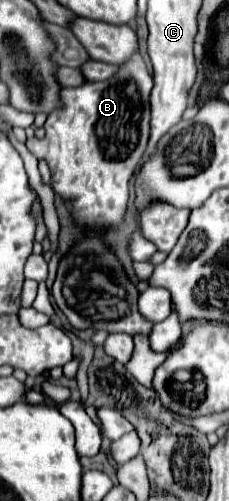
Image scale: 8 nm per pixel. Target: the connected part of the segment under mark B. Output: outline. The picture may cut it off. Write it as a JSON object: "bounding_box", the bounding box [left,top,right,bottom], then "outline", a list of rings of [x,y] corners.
{"bounding_box":[26,52,152,226],"outline":[[[136,52],[124,64],[118,66],[118,72],[104,82],[84,82],[76,88],[62,88],[58,98],[62,100],[62,108],[50,112],[44,130],[46,136],[38,140],[36,136],[26,140],[28,150],[40,160],[46,160],[52,172],[52,190],[66,198],[68,208],[74,212],[78,222],[90,226],[110,226],[118,224],[124,218],[130,188],[128,182],[146,150],[150,138],[150,90],[152,76],[146,70],[146,64]]]}

